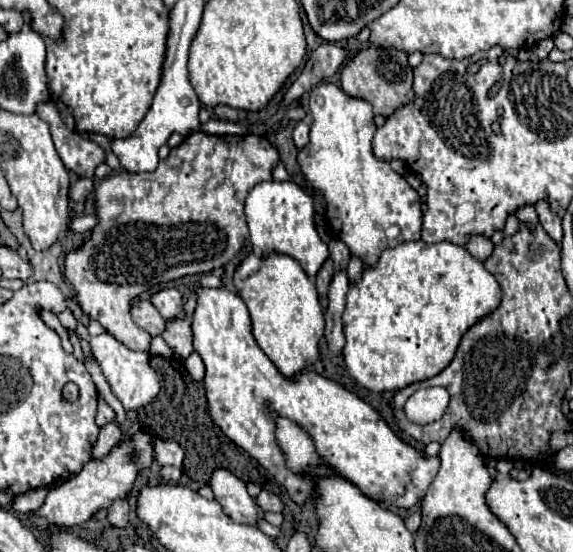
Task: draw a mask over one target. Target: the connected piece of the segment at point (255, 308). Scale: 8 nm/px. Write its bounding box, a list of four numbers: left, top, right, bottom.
[233,251,325,377]

